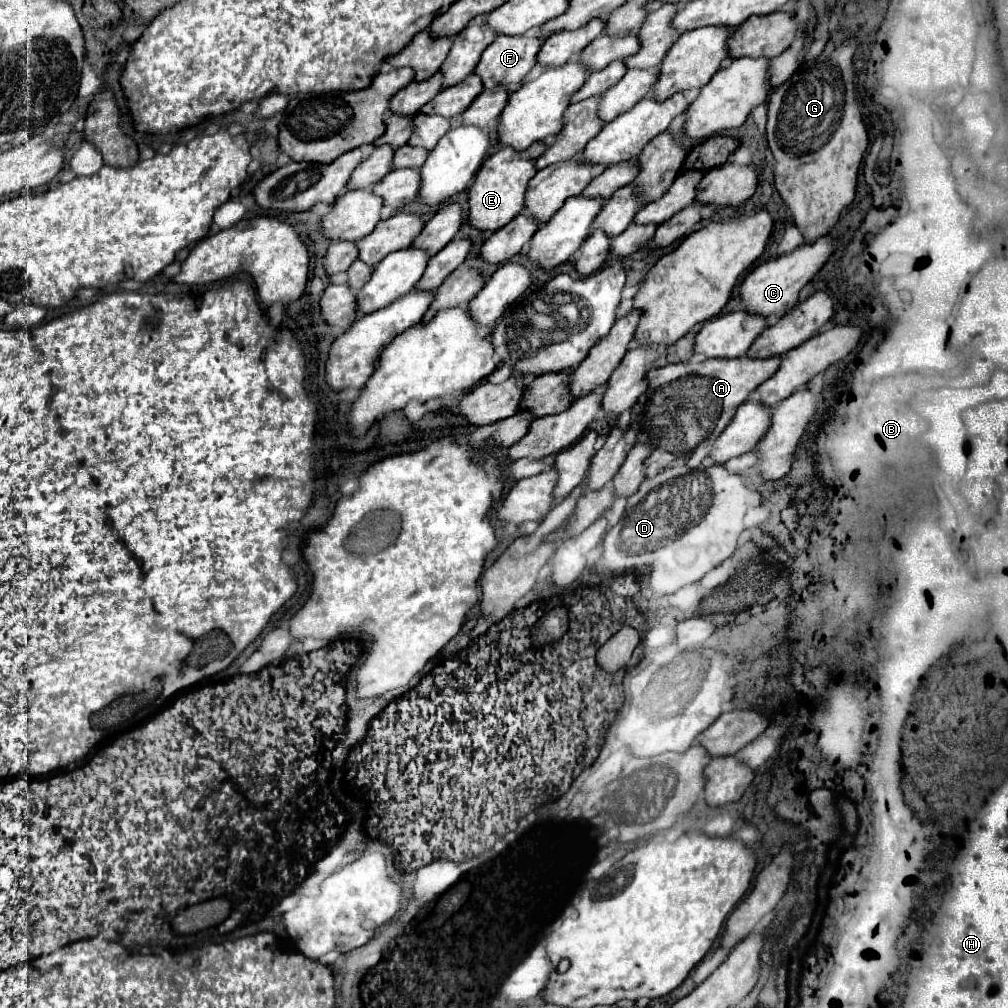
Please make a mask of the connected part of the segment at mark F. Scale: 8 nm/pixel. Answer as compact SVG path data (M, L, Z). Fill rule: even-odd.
M497 35L497 39L483 51L475 73L481 77L485 89L519 83L535 65L539 47L539 37Z

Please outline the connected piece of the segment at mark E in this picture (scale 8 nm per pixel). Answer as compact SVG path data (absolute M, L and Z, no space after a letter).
M535 143L521 153L513 151L509 147L503 147L499 153L491 155L487 161L481 163L473 185L469 187L467 221L471 227L475 227L479 231L497 231L523 211L527 183L537 173L535 161L543 151L545 151L545 143Z

